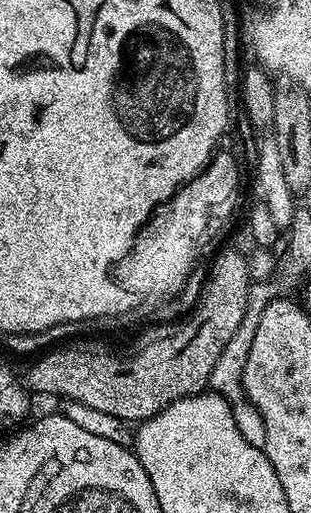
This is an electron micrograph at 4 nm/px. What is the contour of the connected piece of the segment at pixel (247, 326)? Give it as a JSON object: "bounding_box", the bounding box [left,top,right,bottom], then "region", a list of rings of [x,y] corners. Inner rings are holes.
{"bounding_box":[208,280,278,448],"region":[[[269,280],[251,282],[244,321],[240,323],[240,328],[232,335],[232,339],[228,341],[228,345],[224,347],[223,353],[220,353],[220,358],[216,361],[216,366],[209,375],[208,384],[209,388],[215,394],[223,395],[230,400],[233,415],[236,417],[237,428],[240,429],[240,433],[244,434],[244,439],[248,441],[249,444],[261,448],[265,448],[266,445],[264,441],[264,421],[263,418],[260,417],[260,413],[256,412],[255,407],[247,401],[243,393],[241,381],[244,363],[248,359],[248,351],[251,349],[252,339],[255,337],[256,327],[260,321],[260,314],[263,313],[267,305],[277,298],[278,295],[278,291],[276,291],[276,287],[273,283],[274,282]]]}

